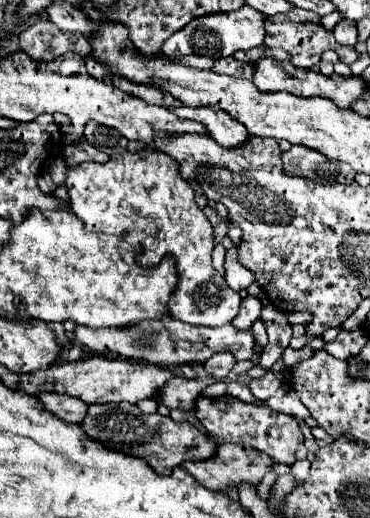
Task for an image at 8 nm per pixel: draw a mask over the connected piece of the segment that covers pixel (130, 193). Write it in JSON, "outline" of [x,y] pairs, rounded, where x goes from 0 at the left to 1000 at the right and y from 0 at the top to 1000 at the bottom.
{"outline":[[[386,286],[370,293],[338,293],[308,299],[284,317],[257,317],[257,313],[224,313],[208,317],[186,328],[181,347],[186,363],[186,386],[192,386],[192,405],[224,421],[224,432],[235,444],[251,448],[289,448],[289,452],[332,452],[349,448],[349,459],[359,471],[376,471],[386,486],[376,490],[381,514],[424,514],[441,494],[468,494],[473,498],[473,517],[484,533],[484,548],[473,564],[462,564],[451,595],[457,606],[478,618],[495,618],[522,629],[603,629],[619,625],[651,587],[646,564],[624,560],[614,541],[570,514],[570,486],[576,486],[576,436],[549,413],[549,405],[527,390],[527,371],[516,359],[484,340],[484,320],[478,313],[451,301],[435,290],[408,290]]]}

